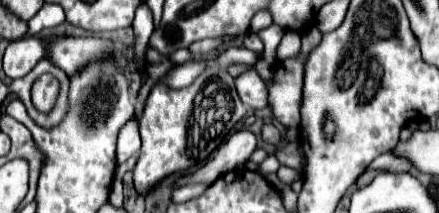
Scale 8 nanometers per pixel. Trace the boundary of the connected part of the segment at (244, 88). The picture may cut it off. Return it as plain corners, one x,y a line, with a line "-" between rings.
247,69
241,75
237,75
235,87
247,109
259,111
259,109
267,107
267,97
269,97
267,83
259,77
259,73
255,69

